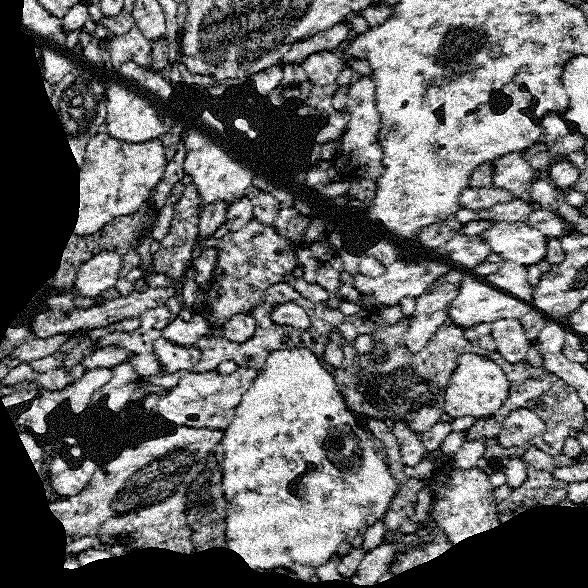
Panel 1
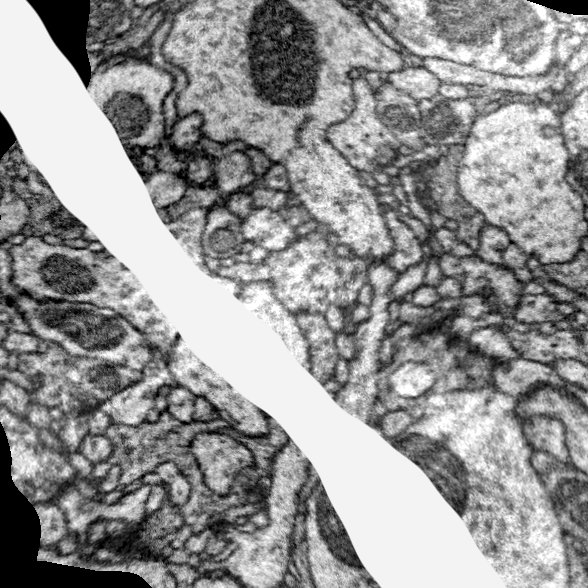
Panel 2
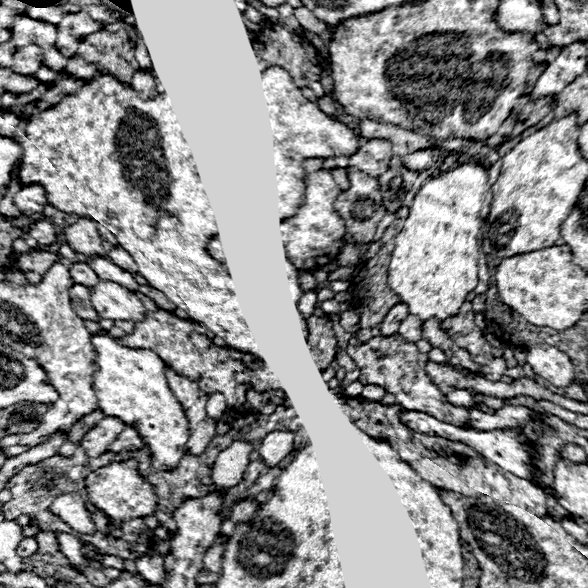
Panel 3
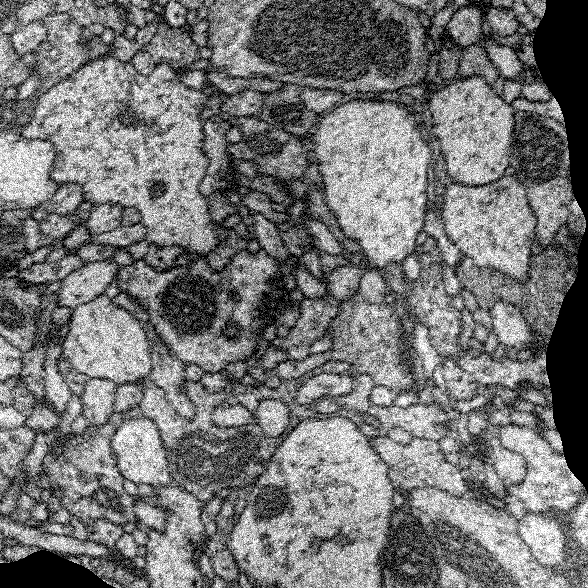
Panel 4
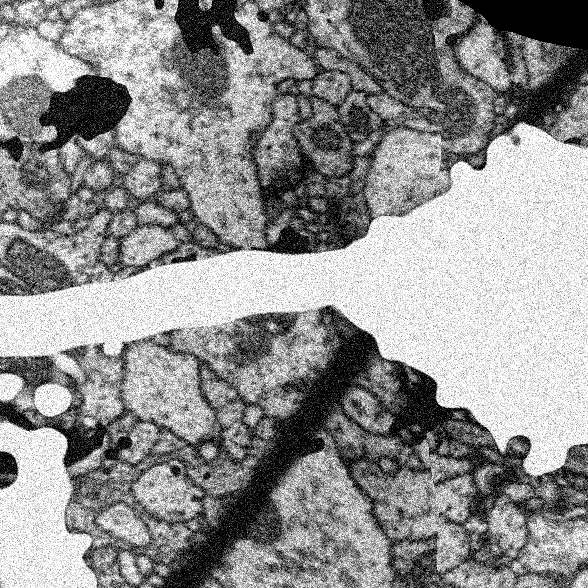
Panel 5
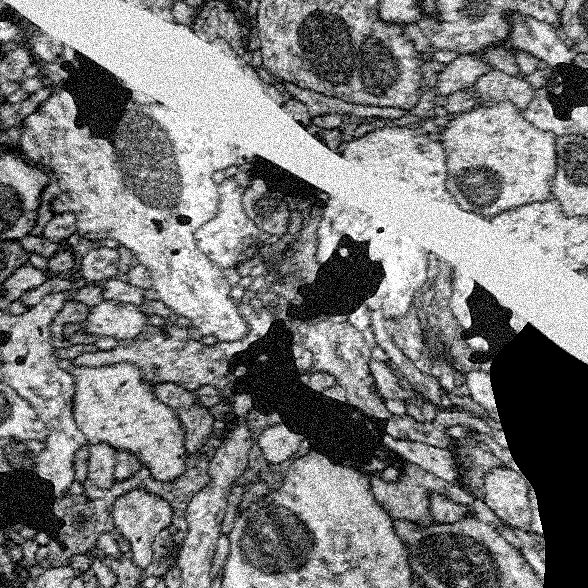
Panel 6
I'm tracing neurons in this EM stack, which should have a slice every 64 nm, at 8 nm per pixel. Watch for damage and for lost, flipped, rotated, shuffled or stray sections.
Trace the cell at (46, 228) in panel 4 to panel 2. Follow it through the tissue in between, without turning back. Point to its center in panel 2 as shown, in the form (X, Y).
(198, 170)

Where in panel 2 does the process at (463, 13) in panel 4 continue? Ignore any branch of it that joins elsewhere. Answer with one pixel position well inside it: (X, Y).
(581, 58)

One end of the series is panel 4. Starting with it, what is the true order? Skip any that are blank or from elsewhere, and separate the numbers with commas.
4, 1, 5, 3, 6, 2

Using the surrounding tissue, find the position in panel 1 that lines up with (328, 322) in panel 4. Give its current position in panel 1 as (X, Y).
(283, 246)

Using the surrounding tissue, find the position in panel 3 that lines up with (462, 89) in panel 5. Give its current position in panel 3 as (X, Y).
(501, 53)

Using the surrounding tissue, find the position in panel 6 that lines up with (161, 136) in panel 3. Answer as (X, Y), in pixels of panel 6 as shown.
(167, 140)

